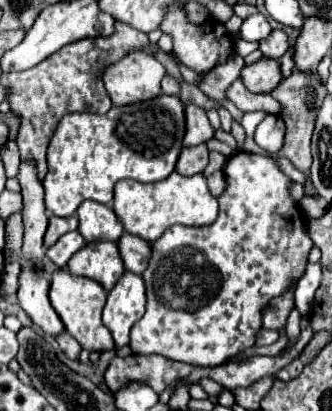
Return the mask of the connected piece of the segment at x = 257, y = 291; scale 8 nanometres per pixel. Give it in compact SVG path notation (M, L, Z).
M234 153L222 171L228 187L218 197L218 219L210 227L174 225L162 239L152 243L152 259L142 273L148 295L146 313L134 323L130 333L134 353L160 353L168 359L202 367L222 365L254 345L256 333L262 329L262 311L270 299L286 293L306 271L314 243L306 233L300 203L290 195L292 179L274 159L252 153Z

